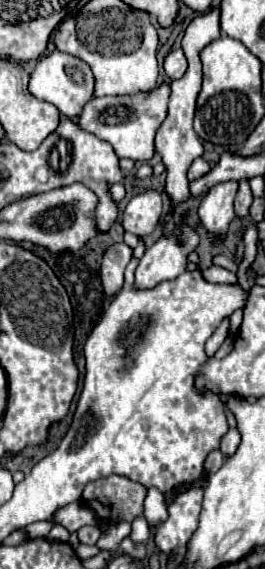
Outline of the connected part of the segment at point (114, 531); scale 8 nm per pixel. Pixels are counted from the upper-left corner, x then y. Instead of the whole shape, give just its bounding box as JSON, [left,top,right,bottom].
[96,522,131,552]

